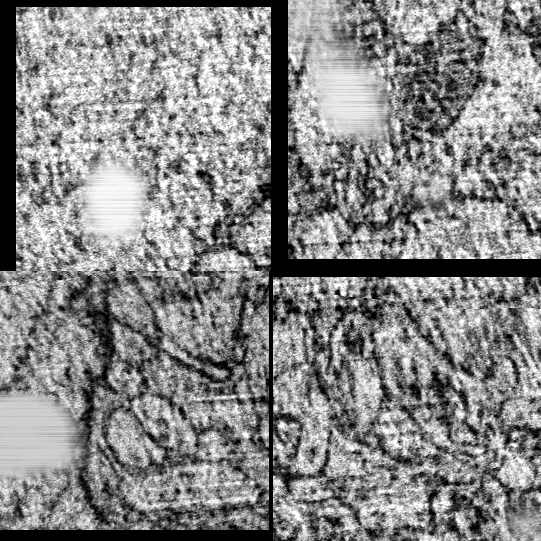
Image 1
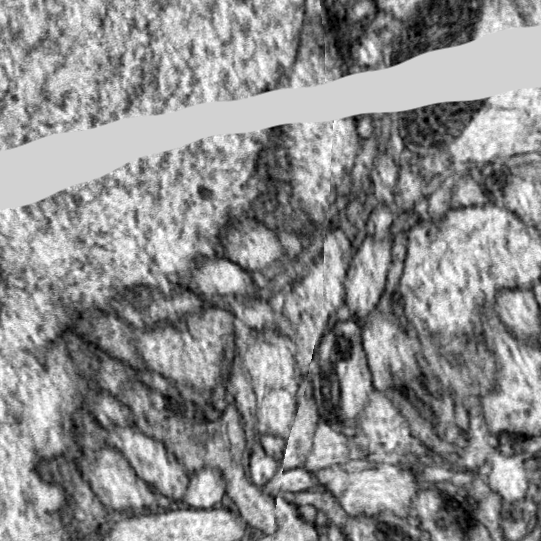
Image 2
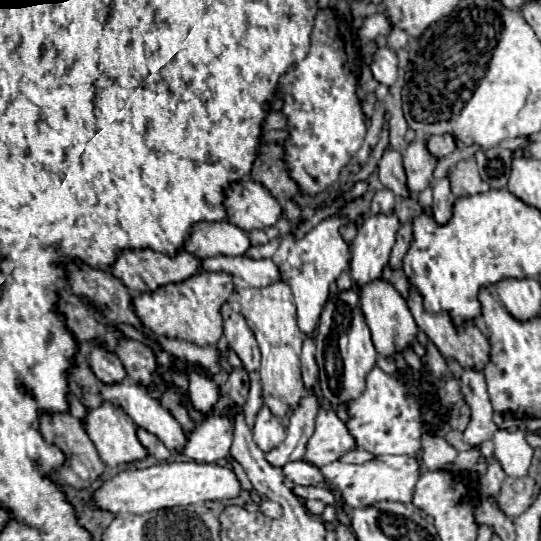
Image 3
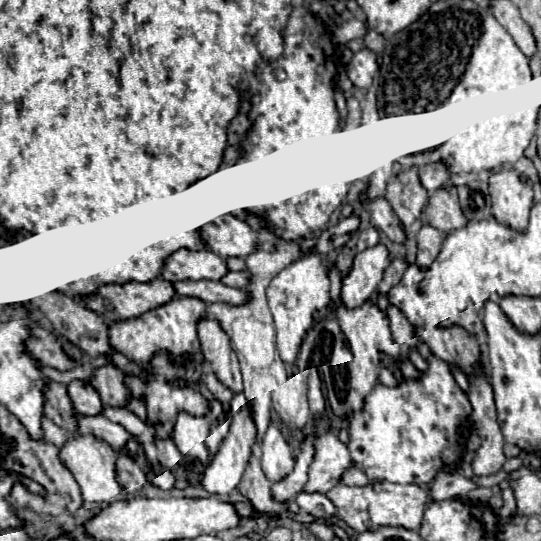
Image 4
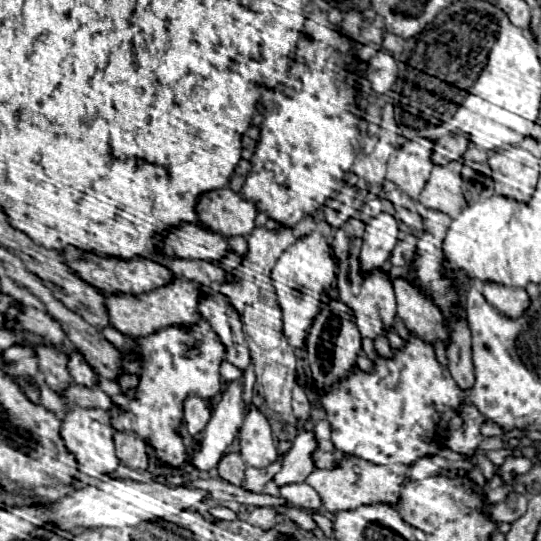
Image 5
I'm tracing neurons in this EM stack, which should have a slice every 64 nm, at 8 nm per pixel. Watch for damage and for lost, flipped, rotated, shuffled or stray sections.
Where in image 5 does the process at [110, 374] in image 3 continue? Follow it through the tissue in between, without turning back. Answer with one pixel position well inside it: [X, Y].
[83, 375]

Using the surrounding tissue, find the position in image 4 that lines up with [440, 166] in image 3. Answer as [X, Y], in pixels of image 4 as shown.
[425, 202]

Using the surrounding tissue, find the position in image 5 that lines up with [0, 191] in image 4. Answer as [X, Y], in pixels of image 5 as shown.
[21, 213]

